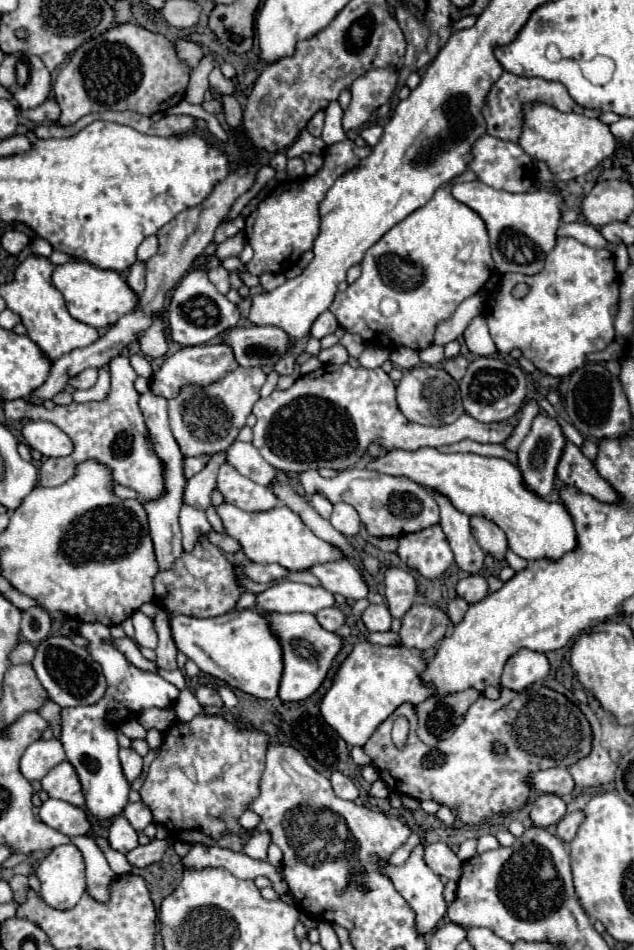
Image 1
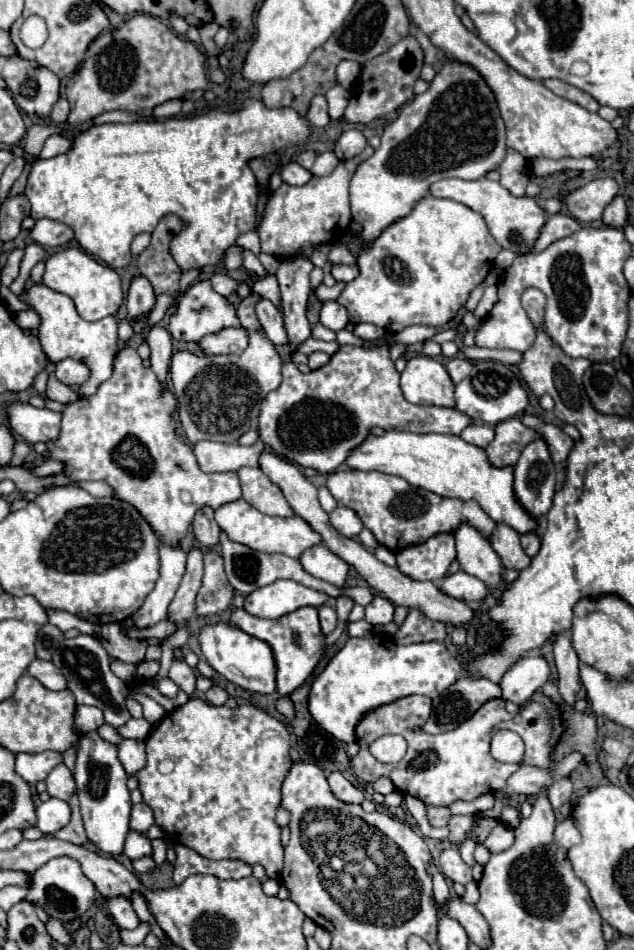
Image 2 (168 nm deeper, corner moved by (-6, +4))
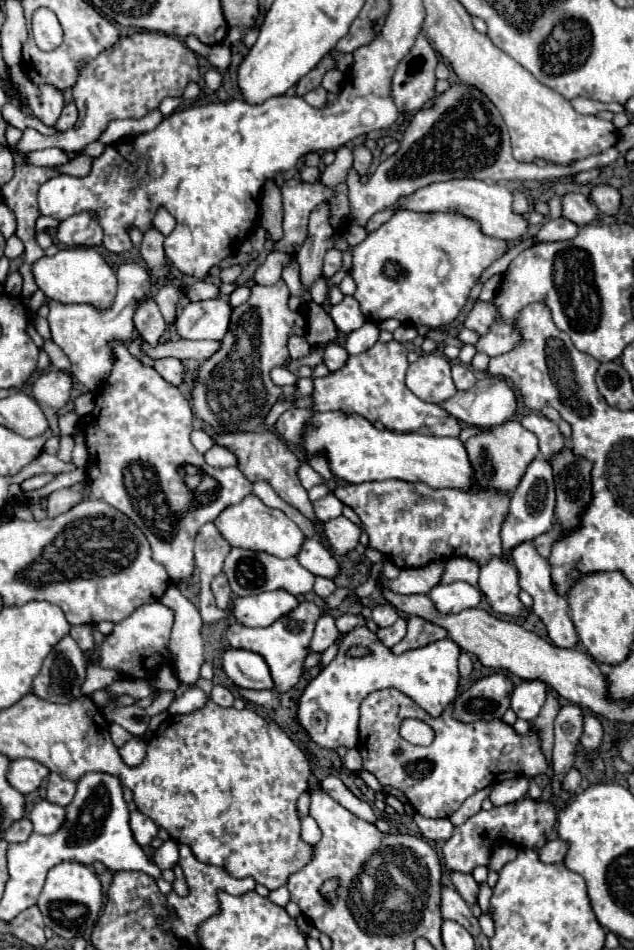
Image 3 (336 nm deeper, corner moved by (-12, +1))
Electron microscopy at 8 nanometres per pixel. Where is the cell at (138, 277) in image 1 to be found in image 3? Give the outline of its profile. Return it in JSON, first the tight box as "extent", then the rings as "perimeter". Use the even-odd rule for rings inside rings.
{"extent":[133,298,165,346],"perimeter":[[[153,298],[141,300],[141,302],[137,304],[133,322],[135,322],[137,332],[139,332],[151,346],[155,346],[157,340],[159,340],[159,336],[163,334],[165,322],[163,322],[163,316],[161,316],[161,312],[159,312],[159,308],[157,308],[157,302],[155,302]]]}

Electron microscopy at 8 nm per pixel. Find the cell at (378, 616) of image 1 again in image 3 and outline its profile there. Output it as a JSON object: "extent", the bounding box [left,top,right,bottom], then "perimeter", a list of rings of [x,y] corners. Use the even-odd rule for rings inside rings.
{"extent":[371,604,399,628],"perimeter":[[[383,604],[383,606],[375,606],[373,608],[373,616],[371,618],[379,628],[389,628],[391,624],[395,624],[399,614],[391,604]]]}

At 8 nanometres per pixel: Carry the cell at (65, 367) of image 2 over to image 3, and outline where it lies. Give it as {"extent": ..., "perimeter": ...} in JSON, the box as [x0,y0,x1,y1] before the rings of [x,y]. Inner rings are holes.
{"extent":[33,368,73,436],"perimeter":[[[53,368],[43,372],[33,382],[33,398],[39,402],[45,416],[49,418],[53,436],[61,436],[57,420],[53,420],[53,412],[57,412],[61,406],[69,402],[71,386],[73,386],[73,376],[61,370],[53,370]]]}

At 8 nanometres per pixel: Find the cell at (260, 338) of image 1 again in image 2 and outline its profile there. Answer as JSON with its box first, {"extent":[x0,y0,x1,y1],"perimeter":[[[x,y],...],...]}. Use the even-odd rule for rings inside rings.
{"extent":[197,327,247,355],"perimeter":[[[241,327],[223,329],[217,333],[205,335],[197,345],[207,355],[223,355],[223,353],[239,355],[247,347],[247,331]]]}

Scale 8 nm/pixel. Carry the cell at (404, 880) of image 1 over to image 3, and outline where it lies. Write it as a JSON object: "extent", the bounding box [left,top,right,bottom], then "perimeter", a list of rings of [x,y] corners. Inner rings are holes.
{"extent":[413,812,453,841],"perimeter":[[[415,812],[413,814],[413,820],[419,826],[421,834],[428,840],[447,841],[449,836],[453,834],[453,824],[447,818],[435,818],[433,820],[433,818],[425,818],[419,812]]]}

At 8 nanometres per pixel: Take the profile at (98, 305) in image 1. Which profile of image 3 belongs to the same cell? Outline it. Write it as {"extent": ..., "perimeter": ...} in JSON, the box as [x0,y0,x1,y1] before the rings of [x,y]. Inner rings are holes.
{"extent":[33,248,117,310],"perimeter":[[[63,248],[55,256],[43,256],[33,266],[33,276],[37,286],[45,292],[49,300],[63,304],[91,304],[97,310],[111,308],[117,294],[117,276],[93,248]]]}

